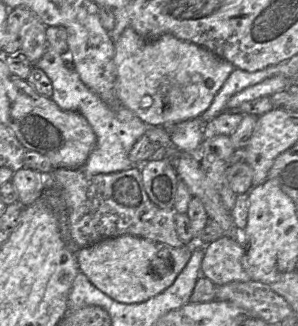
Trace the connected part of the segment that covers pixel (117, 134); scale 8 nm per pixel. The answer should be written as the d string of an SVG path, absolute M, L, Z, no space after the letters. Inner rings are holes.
M51 47L46 48L43 56L36 62L35 66L41 69L51 80L53 87L52 100L62 110L76 112L85 117L96 135L95 148L86 162L78 169L86 174L96 175L110 174L133 168L134 165L128 157L129 152L136 141L150 127L138 117L132 120L119 121L114 111L82 82L78 73L69 65L67 60Z

